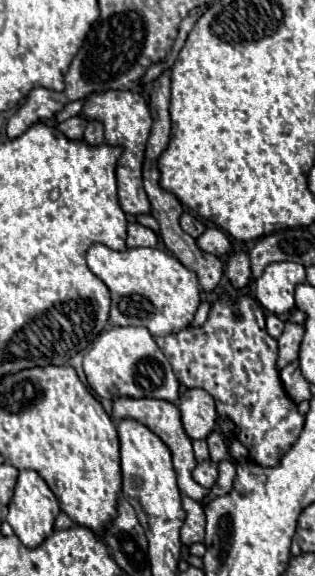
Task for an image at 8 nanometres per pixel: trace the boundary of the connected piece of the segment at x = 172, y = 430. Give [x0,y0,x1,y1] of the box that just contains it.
[112,397,210,501]

